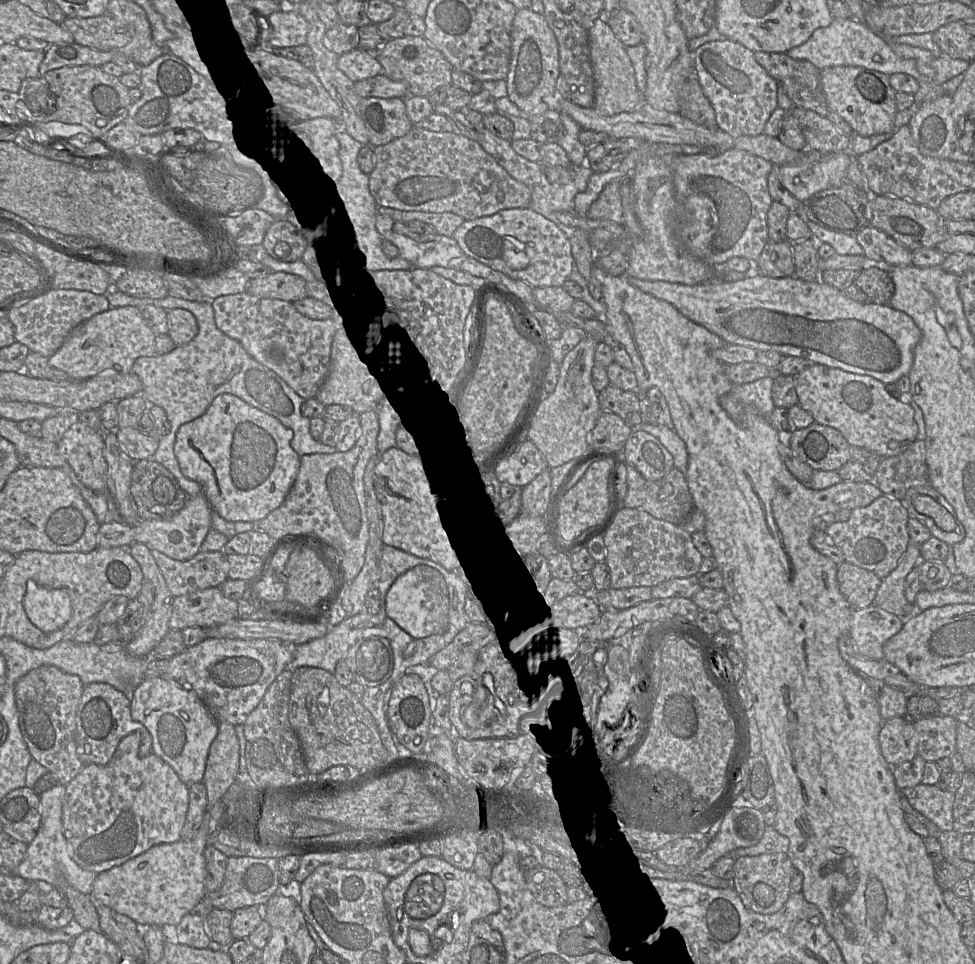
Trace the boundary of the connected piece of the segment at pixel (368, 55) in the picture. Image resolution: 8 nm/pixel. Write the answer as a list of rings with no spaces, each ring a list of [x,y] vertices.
[[[359,47],[339,56],[338,68],[355,83],[383,73],[375,53]]]

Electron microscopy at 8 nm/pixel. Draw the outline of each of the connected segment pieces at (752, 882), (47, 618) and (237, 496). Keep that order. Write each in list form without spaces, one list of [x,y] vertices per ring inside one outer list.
[[[786,854],[744,856],[735,860],[731,887],[746,909],[768,915],[779,911],[788,900],[792,874],[796,870]]]
[[[32,579],[27,582],[23,607],[29,620],[46,633],[63,628],[72,615],[66,590],[40,586]]]
[[[218,395],[200,417],[182,424],[176,434],[174,454],[182,474],[201,486],[212,510],[230,522],[258,523],[278,508],[293,486],[300,456],[291,447],[293,431],[275,417],[248,405],[235,395]]]

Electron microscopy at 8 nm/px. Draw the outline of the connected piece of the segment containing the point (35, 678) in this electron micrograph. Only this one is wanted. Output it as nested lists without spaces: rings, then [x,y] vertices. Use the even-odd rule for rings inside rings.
[[[54,666],[29,671],[15,685],[19,727],[32,758],[66,786],[85,766],[76,754],[76,715],[84,684],[76,675]]]

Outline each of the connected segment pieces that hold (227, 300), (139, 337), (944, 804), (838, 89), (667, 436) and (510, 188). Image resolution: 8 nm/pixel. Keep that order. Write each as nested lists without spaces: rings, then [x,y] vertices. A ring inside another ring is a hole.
[[[242,292],[223,295],[211,301],[217,328],[237,340],[247,353],[260,364],[275,372],[301,398],[314,398],[329,371],[332,337],[336,330],[345,329],[356,343],[369,343],[371,335],[362,315],[353,305],[332,306],[322,319],[311,319],[299,313],[292,302],[263,298]]]
[[[110,307],[74,328],[48,362],[52,368],[65,371],[73,380],[88,379],[110,369],[129,373],[137,358],[157,355],[155,337],[140,308]]]
[[[918,784],[900,790],[911,806],[931,821],[940,832],[953,830],[955,793],[943,791],[937,785]]]
[[[833,66],[820,70],[820,83],[829,112],[844,119],[854,133],[867,137],[895,129],[896,91],[889,83],[889,76],[857,66]]]
[[[642,422],[633,430],[645,431],[659,440],[659,442],[672,455],[674,467],[683,474],[687,470],[688,452],[686,445],[678,434],[668,427],[660,424]]]
[[[414,126],[405,136],[373,147],[374,170],[369,175],[369,189],[379,207],[427,213],[450,212],[464,220],[491,216],[504,209],[527,208],[531,188],[514,179],[481,145],[453,132],[433,132]]]

